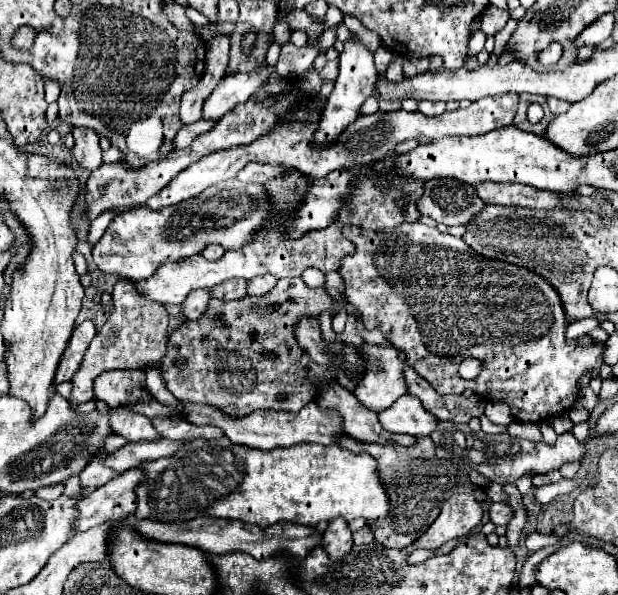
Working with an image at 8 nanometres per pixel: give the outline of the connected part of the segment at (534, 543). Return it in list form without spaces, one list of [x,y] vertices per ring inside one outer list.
[[[533,532],[531,535],[527,535],[525,545],[527,545],[527,549],[529,549],[530,553],[534,553],[546,546],[559,544],[561,541],[562,538],[558,538],[554,535],[541,535],[541,533]]]

